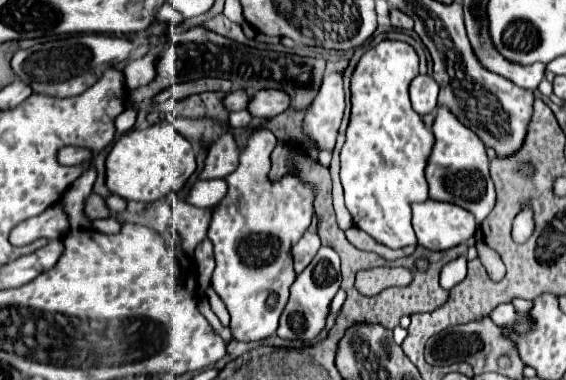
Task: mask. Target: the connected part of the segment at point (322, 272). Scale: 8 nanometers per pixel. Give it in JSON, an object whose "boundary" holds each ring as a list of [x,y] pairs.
{"boundary":[[[321,246],[319,252],[315,254],[315,258],[311,260],[311,264],[301,274],[297,274],[297,278],[291,286],[289,302],[287,302],[287,306],[281,314],[277,334],[281,338],[289,338],[289,340],[295,340],[295,338],[305,340],[305,342],[315,340],[317,334],[325,328],[325,320],[327,320],[327,314],[329,314],[329,302],[337,294],[339,286],[341,286],[339,256],[333,248]]]}

